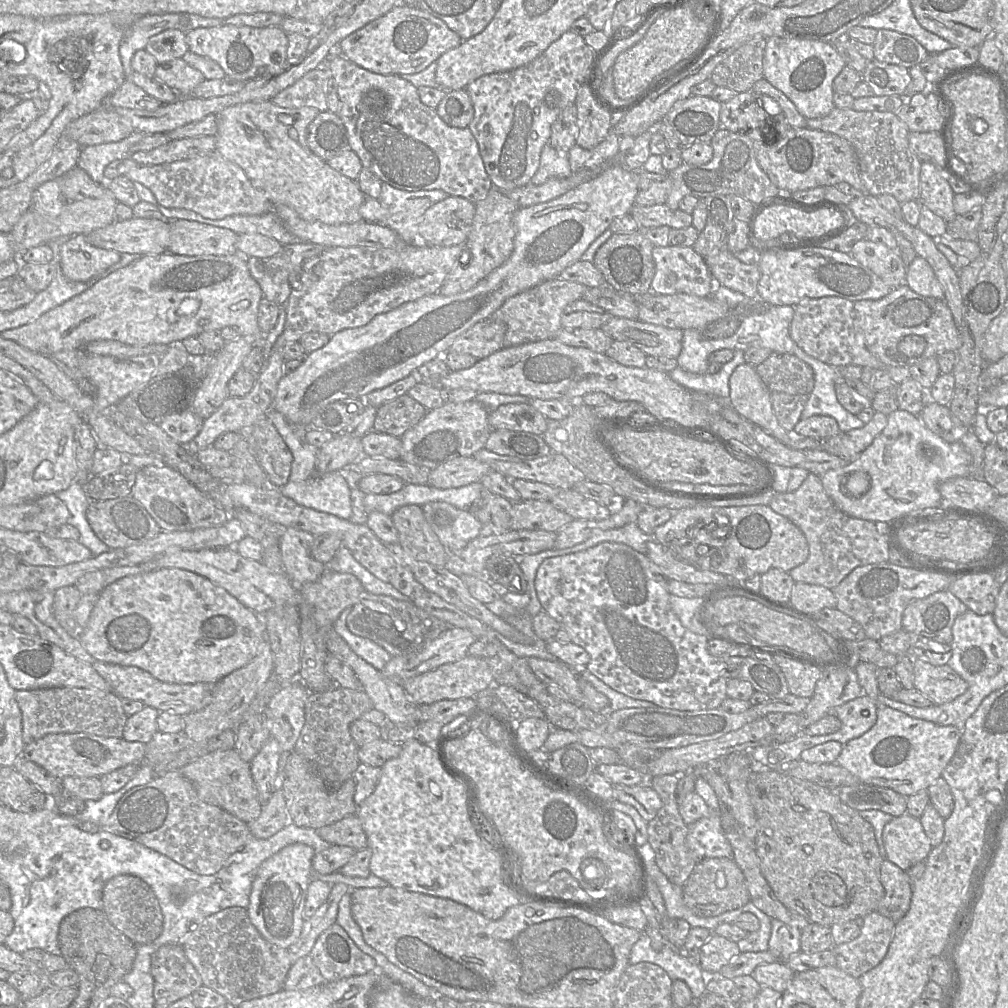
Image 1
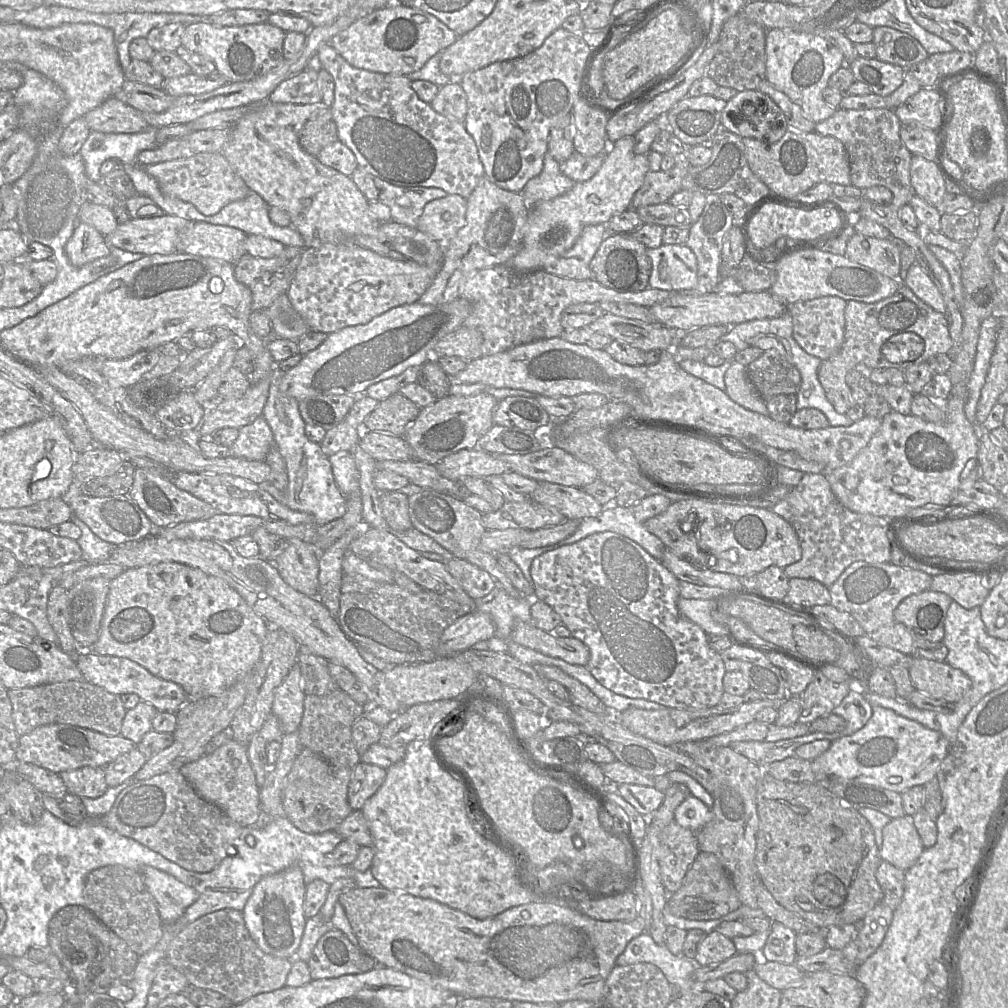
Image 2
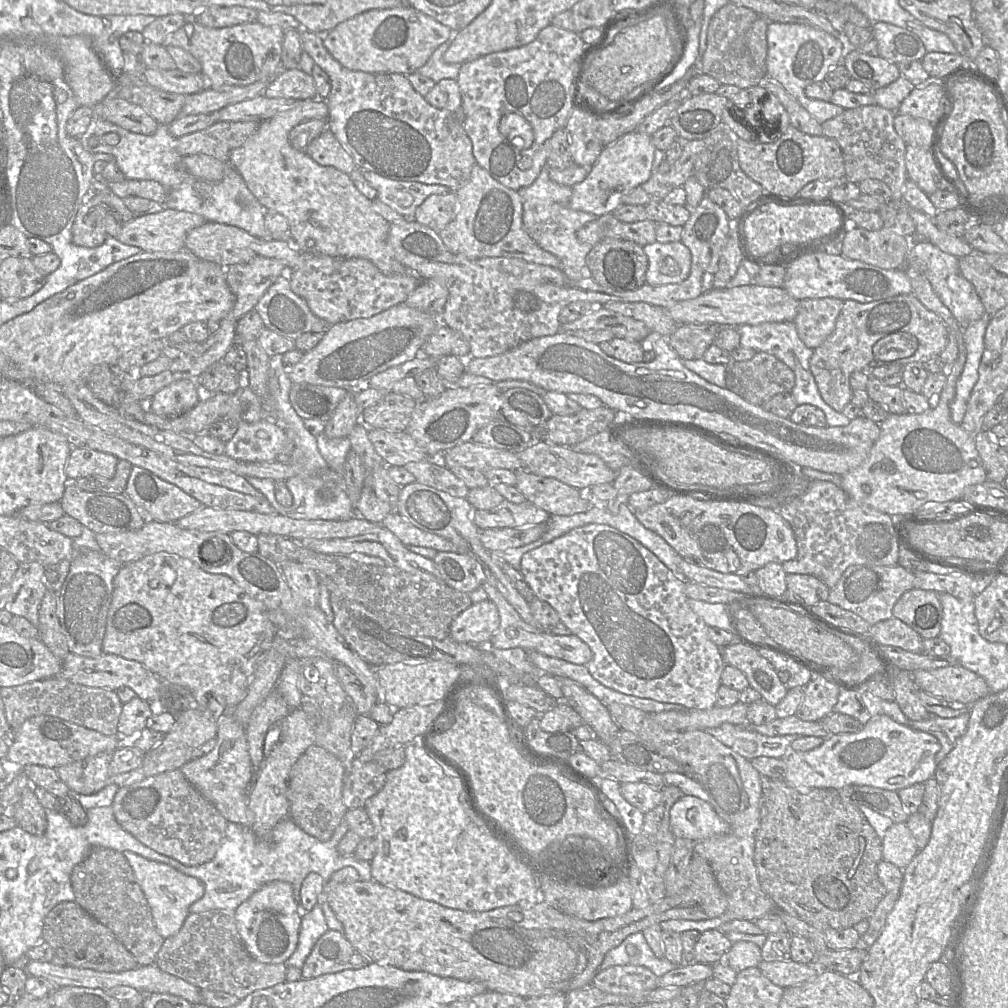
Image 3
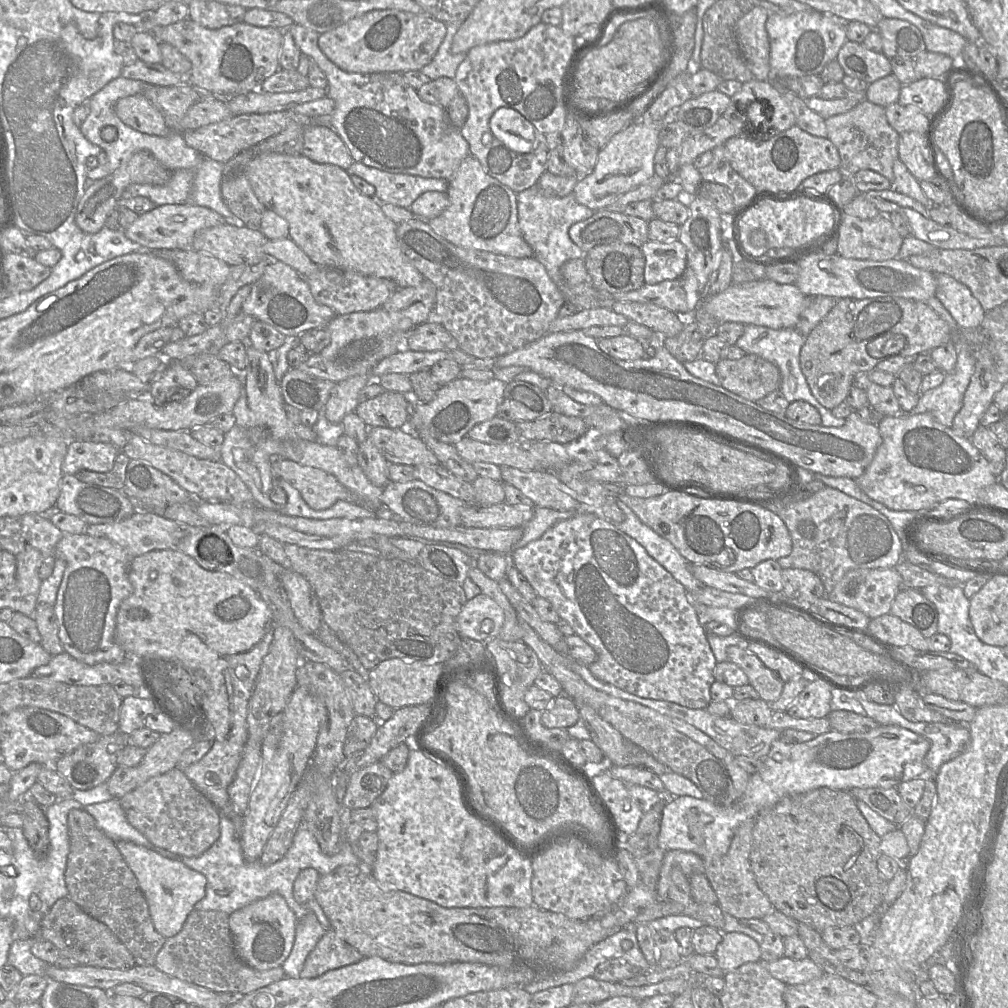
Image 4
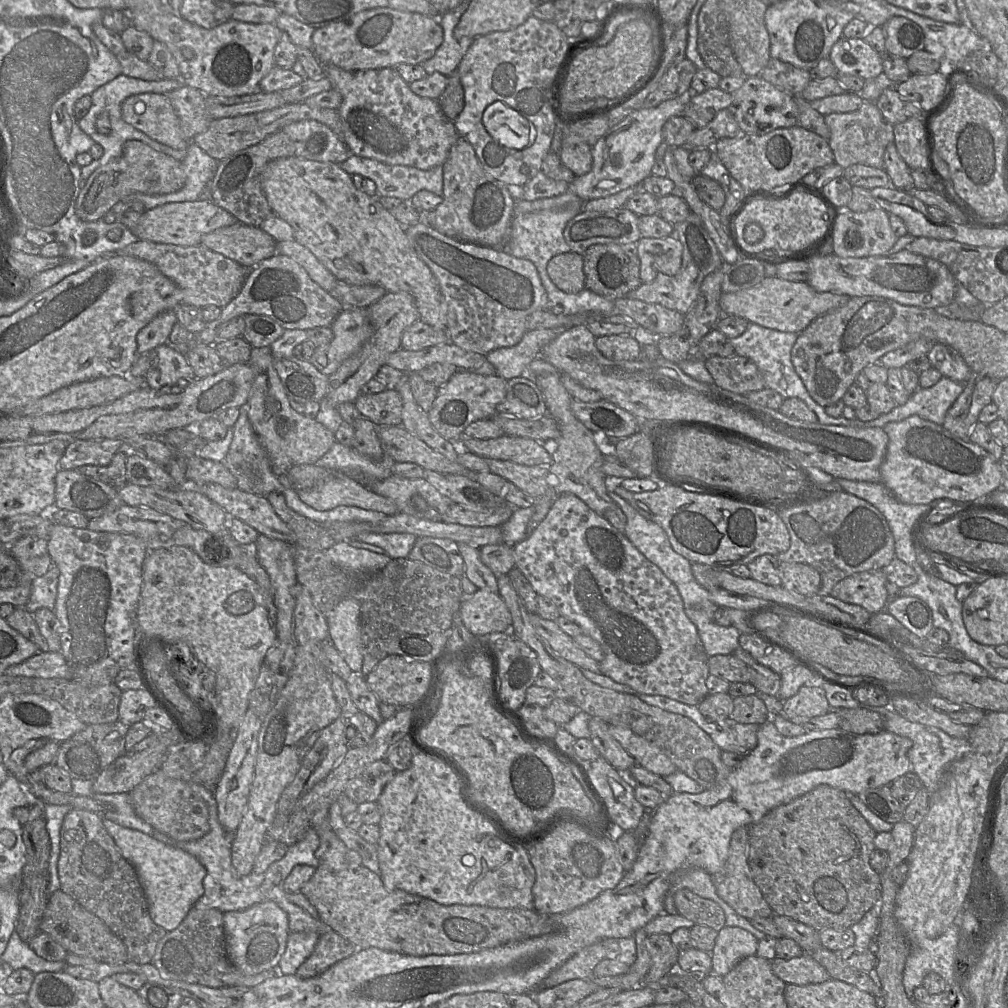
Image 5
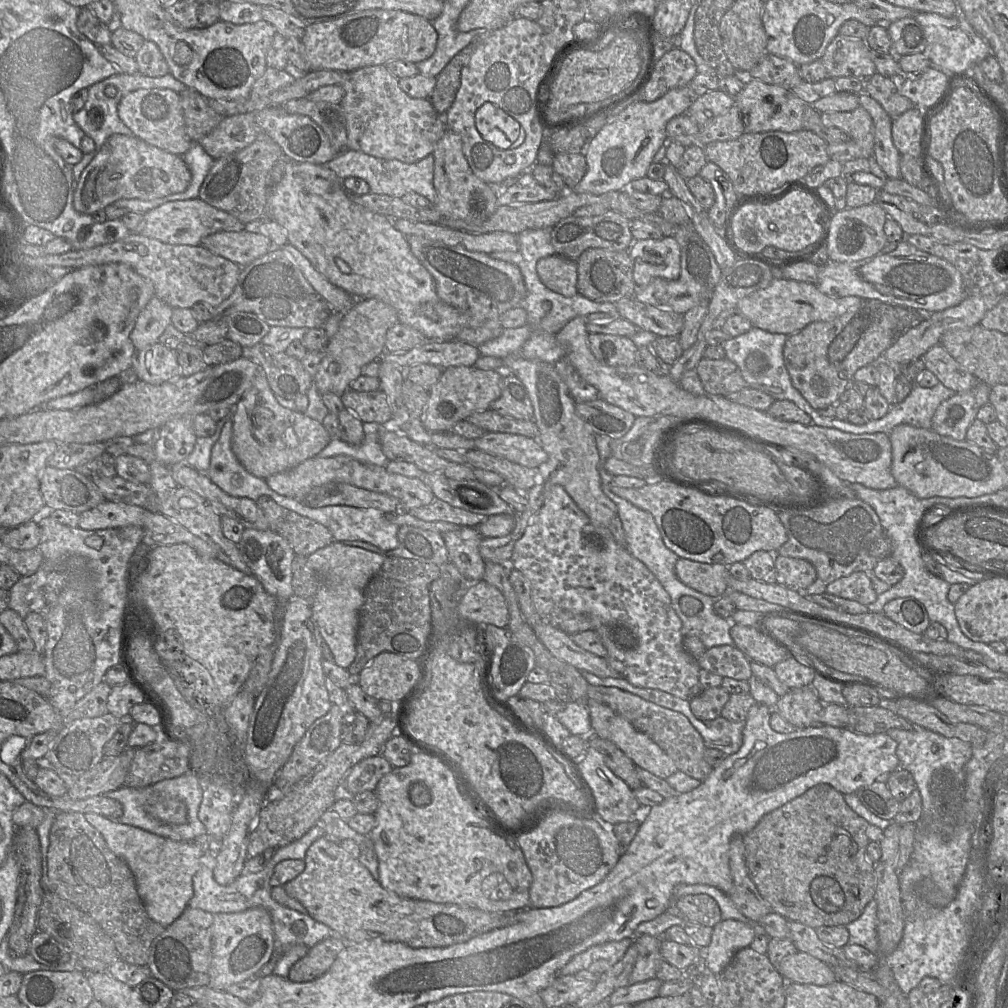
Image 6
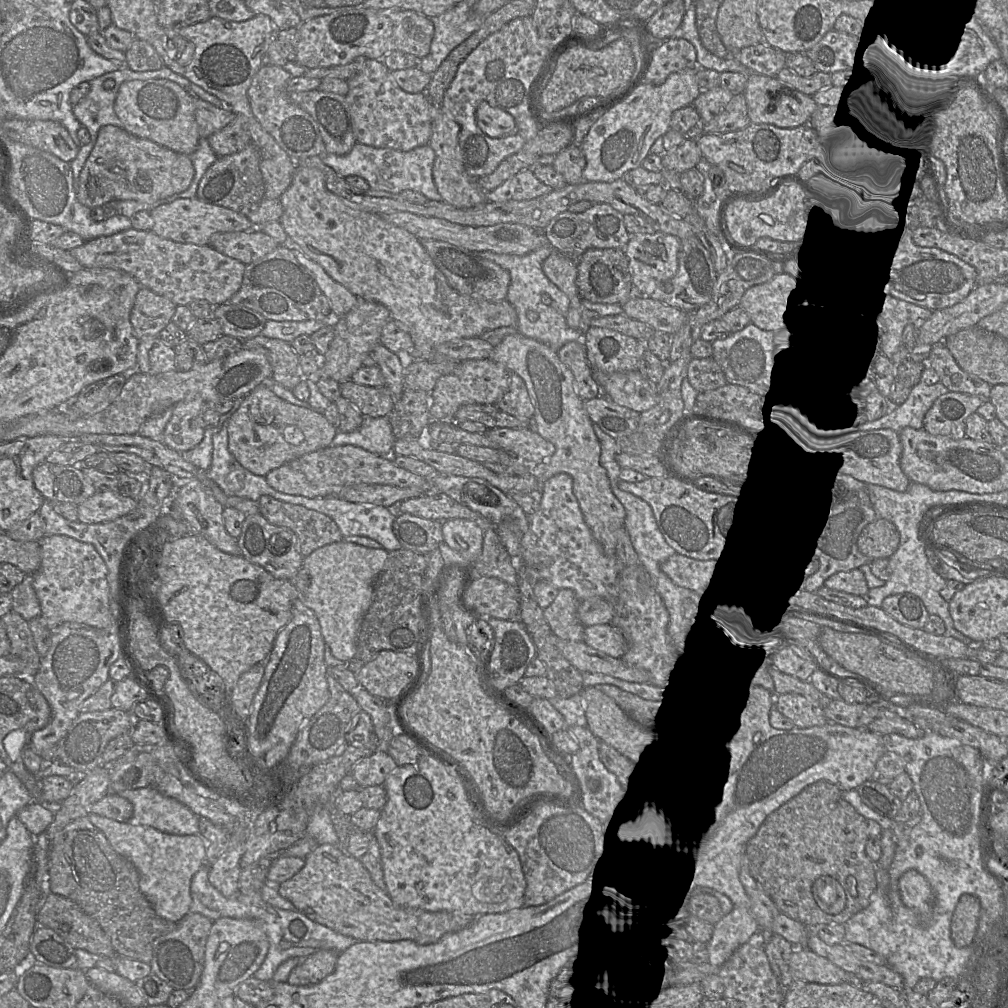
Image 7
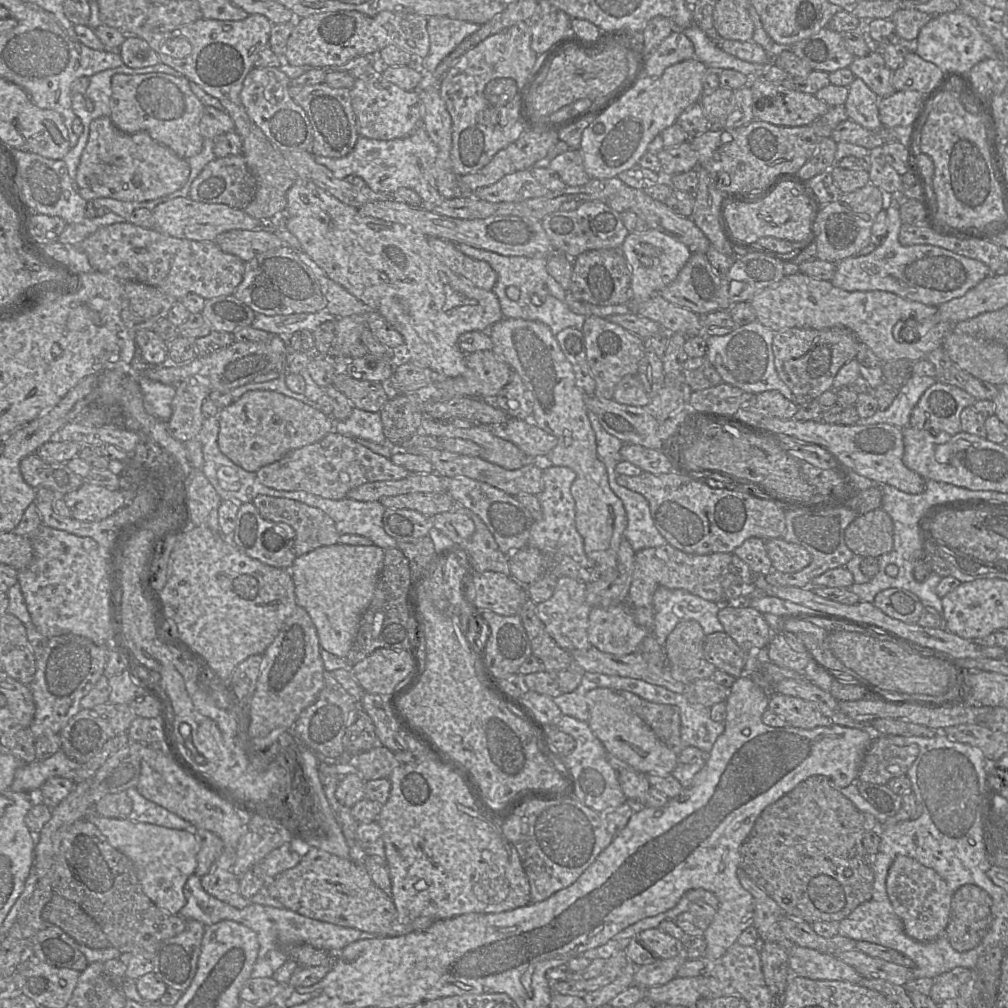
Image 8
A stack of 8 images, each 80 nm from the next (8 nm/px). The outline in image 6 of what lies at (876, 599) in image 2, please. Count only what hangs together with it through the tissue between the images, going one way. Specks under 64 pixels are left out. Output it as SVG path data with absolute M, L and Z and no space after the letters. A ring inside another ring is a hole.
M854 572L847 577L841 577L831 582L827 586L826 592L834 596L859 602L865 606L875 602L878 596L871 580L864 572Z

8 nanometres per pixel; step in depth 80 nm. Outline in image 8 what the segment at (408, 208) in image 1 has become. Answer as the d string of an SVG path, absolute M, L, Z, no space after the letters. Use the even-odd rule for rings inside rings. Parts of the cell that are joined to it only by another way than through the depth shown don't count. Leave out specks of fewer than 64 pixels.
M423 126L417 127L406 137L393 140L375 140L362 136L349 154L341 158L314 156L316 163L328 168L338 179L359 176L372 191L394 194L400 188L411 189L423 201L423 209L431 211L445 198L438 192L434 177L434 164L438 149Z

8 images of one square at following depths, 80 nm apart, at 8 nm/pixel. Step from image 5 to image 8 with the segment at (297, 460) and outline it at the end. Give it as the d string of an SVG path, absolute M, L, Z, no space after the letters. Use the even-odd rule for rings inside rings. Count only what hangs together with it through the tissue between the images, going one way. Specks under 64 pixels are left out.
M254 390L244 393L238 400L219 410L217 444L220 451L234 464L248 472L276 462L289 452L320 441L333 432L334 418L321 410L292 397L271 390Z

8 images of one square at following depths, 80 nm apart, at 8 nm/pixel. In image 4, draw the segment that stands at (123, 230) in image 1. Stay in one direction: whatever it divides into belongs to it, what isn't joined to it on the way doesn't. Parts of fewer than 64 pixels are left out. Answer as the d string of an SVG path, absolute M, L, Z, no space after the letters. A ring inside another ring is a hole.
M192 203L161 205L153 210L139 215L138 218L124 230L125 236L143 247L142 251L159 249L192 249L195 235L207 228L225 224L225 219L217 212L194 205Z

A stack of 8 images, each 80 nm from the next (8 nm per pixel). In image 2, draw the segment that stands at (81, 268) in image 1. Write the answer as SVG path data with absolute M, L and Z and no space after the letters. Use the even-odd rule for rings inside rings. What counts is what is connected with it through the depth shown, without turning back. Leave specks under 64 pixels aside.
M78 222L65 245L65 253L73 266L81 267L108 256L110 249L105 237L93 226Z

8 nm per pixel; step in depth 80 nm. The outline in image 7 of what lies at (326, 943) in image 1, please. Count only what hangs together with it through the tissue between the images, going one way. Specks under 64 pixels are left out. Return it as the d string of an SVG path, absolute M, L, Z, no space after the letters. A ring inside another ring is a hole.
M319 950L309 955L291 971L287 982L296 986L319 983L334 971L338 954L333 950Z

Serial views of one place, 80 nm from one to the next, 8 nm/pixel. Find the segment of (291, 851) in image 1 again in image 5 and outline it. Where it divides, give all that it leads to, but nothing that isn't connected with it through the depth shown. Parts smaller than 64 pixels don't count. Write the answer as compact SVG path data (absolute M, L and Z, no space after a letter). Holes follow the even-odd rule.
M266 901L243 911L223 913L225 948L231 963L253 975L275 968L284 954L290 934L288 916L275 902Z

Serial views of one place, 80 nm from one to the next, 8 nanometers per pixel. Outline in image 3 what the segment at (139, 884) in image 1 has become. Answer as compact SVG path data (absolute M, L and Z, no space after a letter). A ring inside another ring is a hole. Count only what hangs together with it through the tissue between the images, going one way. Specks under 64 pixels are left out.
M95 848L85 860L74 867L71 873L71 886L75 901L94 919L108 927L140 966L155 963L165 938L156 930L149 904L123 853L108 848Z

